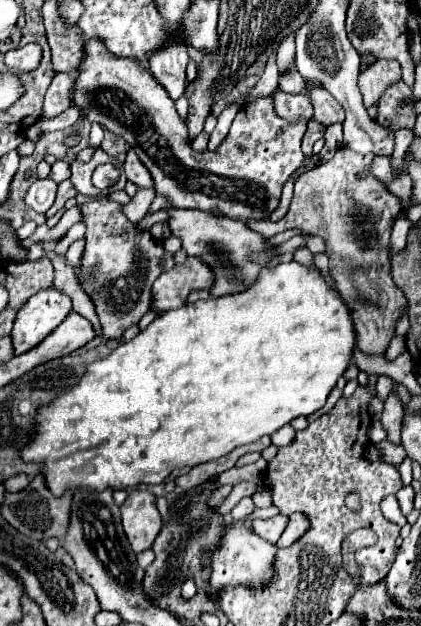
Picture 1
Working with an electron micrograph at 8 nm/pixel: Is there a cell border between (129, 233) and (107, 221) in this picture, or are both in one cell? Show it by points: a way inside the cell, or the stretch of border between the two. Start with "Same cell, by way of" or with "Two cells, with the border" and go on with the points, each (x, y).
Same cell, by way of (118, 229)

